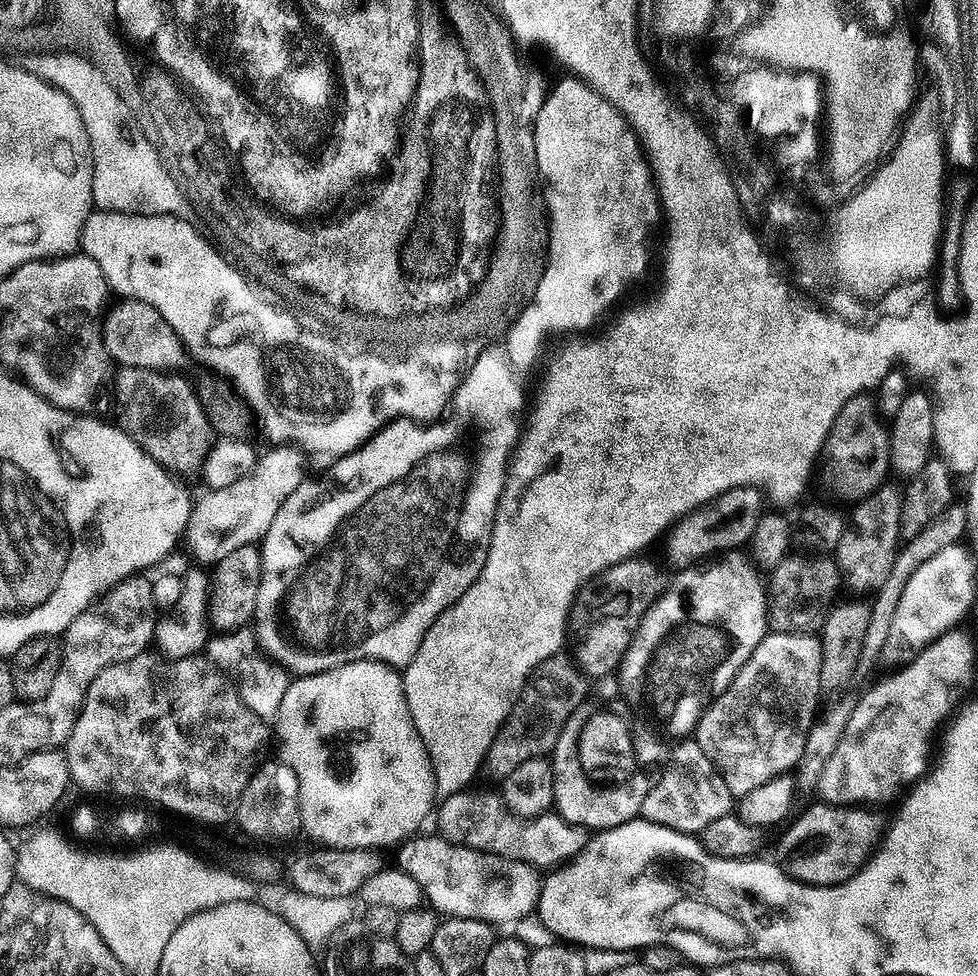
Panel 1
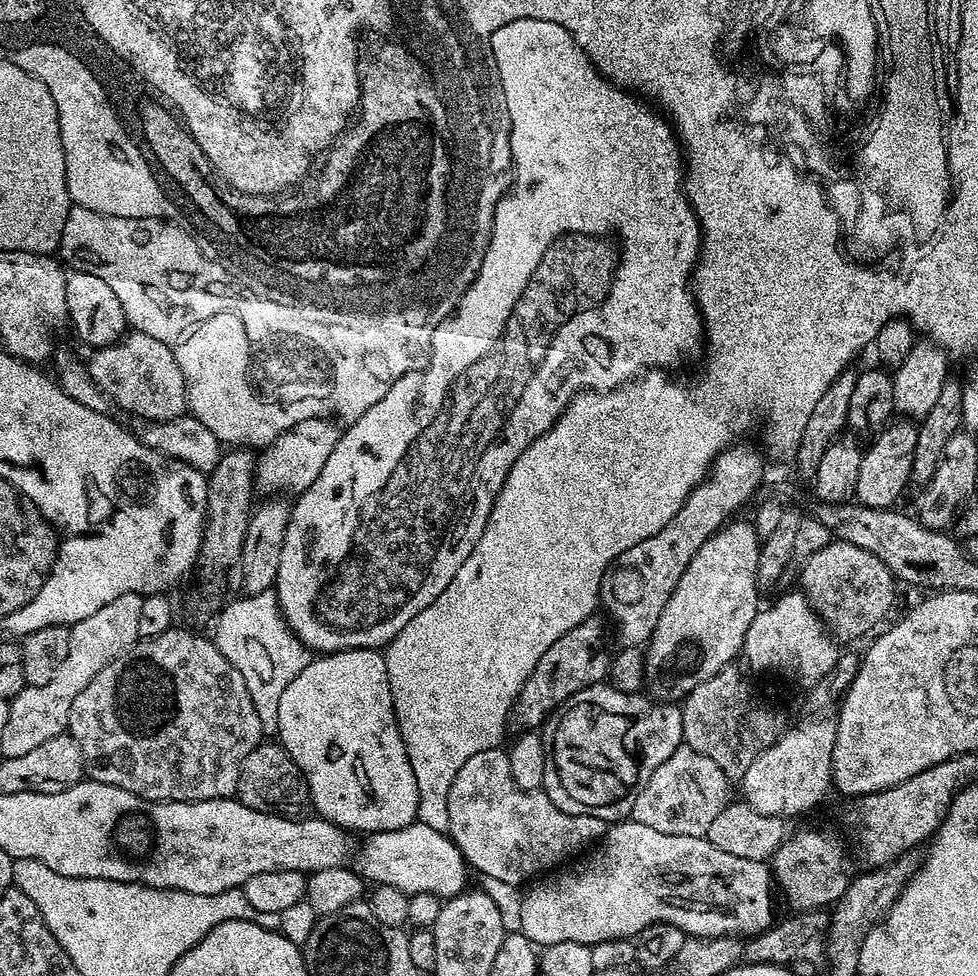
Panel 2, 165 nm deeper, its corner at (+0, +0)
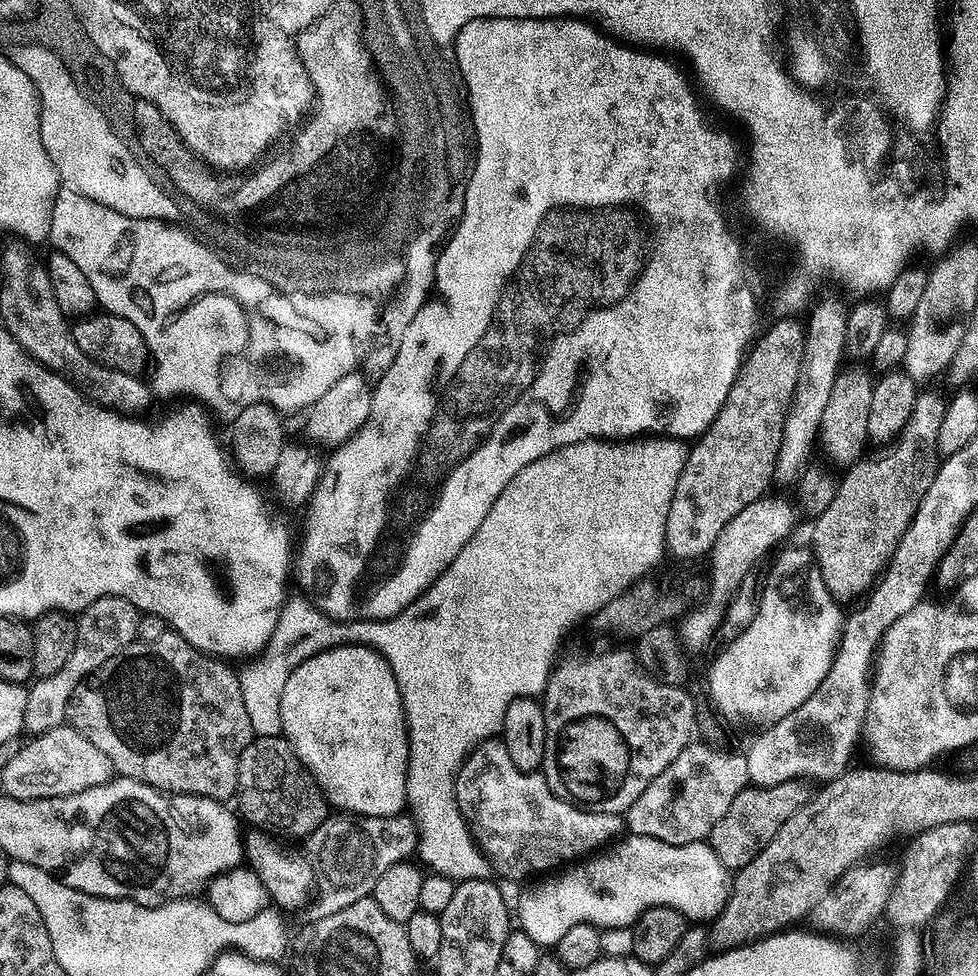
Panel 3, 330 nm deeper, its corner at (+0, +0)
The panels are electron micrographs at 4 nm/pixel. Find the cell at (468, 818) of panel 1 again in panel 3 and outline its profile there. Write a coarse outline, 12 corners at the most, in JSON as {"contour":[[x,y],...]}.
{"contour":[[496,738],[456,772],[462,818],[508,882],[611,845],[619,812],[555,796]]}

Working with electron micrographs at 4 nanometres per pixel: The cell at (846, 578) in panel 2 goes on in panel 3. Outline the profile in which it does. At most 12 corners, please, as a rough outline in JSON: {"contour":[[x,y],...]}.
{"contour":[[921,391],[881,452],[847,465],[815,517],[836,601],[888,567],[940,469],[948,406]]}

